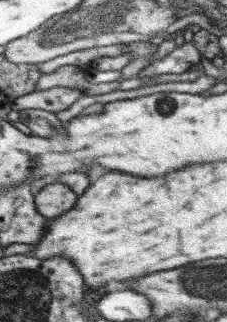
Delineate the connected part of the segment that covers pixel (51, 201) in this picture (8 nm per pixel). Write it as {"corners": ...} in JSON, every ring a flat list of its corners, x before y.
{"corners":[[59,182,46,184,33,193,34,209,45,220,56,219,64,211,72,209,76,199,76,193,72,193,68,186]]}

